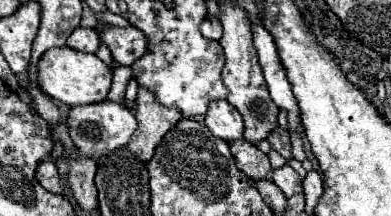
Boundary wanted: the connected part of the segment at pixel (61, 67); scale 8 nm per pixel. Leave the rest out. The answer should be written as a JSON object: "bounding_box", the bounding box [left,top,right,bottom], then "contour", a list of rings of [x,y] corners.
{"bounding_box":[36,46,112,106],"contour":[[[60,46],[60,48],[52,48],[44,52],[36,70],[38,70],[36,82],[40,90],[46,96],[60,100],[68,106],[94,104],[94,102],[106,100],[110,92],[110,84],[112,84],[112,68],[108,68],[96,54],[82,54],[68,46]]]}

